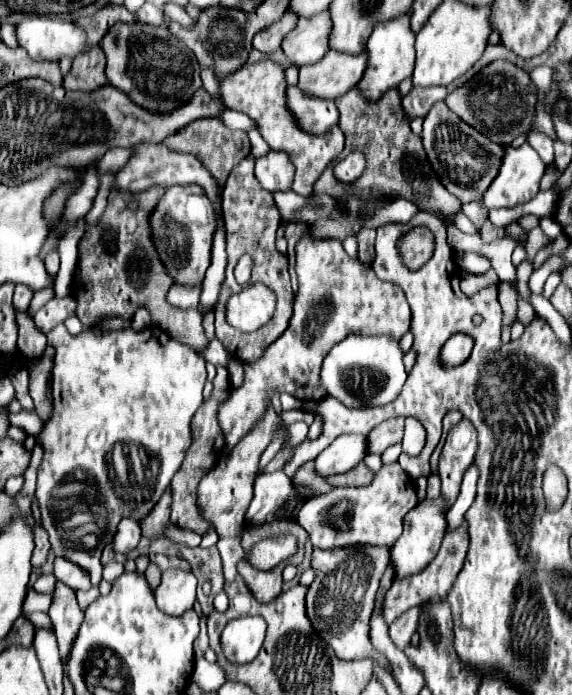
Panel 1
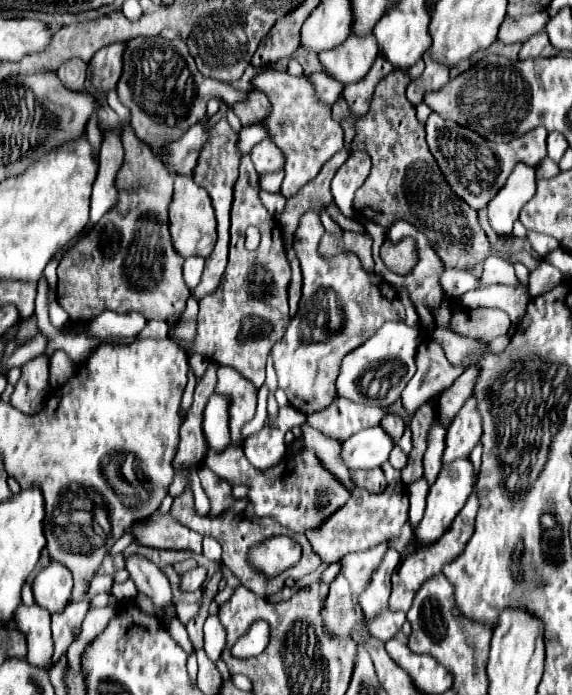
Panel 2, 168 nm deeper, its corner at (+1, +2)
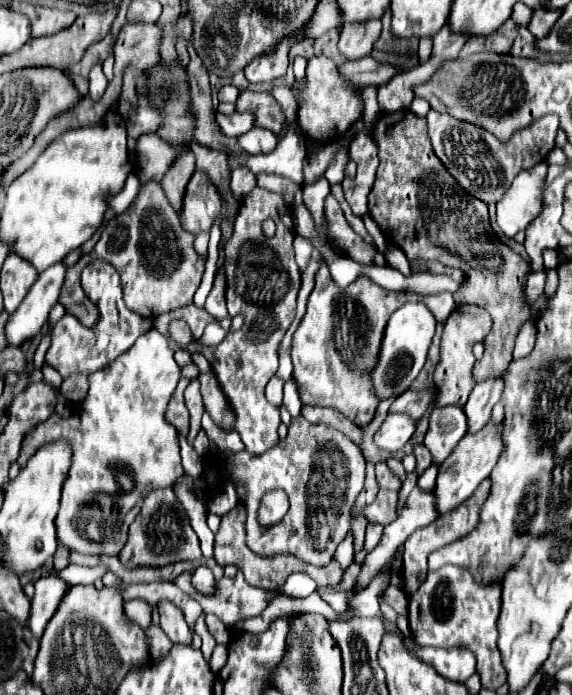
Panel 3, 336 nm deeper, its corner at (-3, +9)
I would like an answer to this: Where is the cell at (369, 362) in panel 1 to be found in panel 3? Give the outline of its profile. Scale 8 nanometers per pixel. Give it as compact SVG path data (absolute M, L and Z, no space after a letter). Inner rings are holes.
M407 302L393 312L385 330L379 364L373 370L373 386L383 400L391 396L401 396L405 390L409 390L411 382L417 378L417 374L425 364L433 334L435 334L435 318L425 304Z

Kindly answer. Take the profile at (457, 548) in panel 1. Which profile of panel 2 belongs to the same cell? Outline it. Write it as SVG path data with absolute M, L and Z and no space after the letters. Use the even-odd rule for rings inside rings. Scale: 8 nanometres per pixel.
M471 493L465 507L459 511L459 517L455 517L455 521L451 523L451 529L447 529L447 533L431 547L419 547L415 553L407 555L401 563L399 563L399 569L395 569L395 577L393 577L393 593L391 593L391 599L389 599L389 609L391 611L407 611L411 607L411 601L415 597L415 593L419 591L419 587L429 581L431 577L439 575L443 571L443 565L447 565L449 561L455 561L467 541L471 539L473 535L473 525L475 525L475 515L477 515L477 507L479 507L479 501L477 501L477 495Z

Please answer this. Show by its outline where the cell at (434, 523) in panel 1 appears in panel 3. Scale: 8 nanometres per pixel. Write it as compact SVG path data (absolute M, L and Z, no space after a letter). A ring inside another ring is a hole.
M487 424L477 434L467 434L457 444L457 448L449 454L449 458L439 466L439 476L437 476L437 486L435 486L439 512L445 514L447 510L465 502L475 492L475 488L485 478L489 478L501 452L503 452L503 426L501 424Z

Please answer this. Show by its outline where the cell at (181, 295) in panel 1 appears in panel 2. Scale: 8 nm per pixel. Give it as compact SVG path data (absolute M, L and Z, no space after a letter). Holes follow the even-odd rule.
M191 257L191 259L187 259L185 261L185 265L183 265L183 275L185 275L185 283L187 283L187 287L189 289L195 289L197 285L199 285L199 281L201 281L201 271L203 271L203 259L199 259L199 257Z

